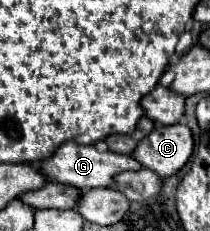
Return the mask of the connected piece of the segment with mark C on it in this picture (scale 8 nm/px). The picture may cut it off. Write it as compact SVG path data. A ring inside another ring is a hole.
M187 125L159 127L143 137L131 157L135 157L143 167L155 171L159 177L175 175L193 153L193 137Z

